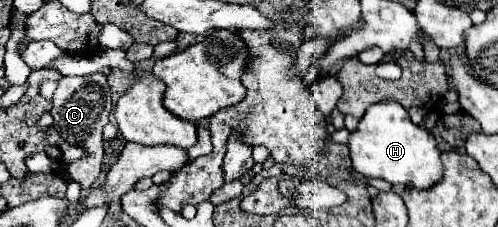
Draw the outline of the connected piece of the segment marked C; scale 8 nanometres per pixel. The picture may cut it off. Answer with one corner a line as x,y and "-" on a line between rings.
92,73
86,77
62,77
58,81
58,89
54,91
54,107
52,107
52,117
54,117
54,129
62,135
64,141
84,147
88,151
88,157
82,157
80,161
74,161
68,165
68,173
80,187
92,189
94,183
98,181
102,173
102,127
108,123
108,115
112,111
112,97
110,97
110,87
108,81
102,73

